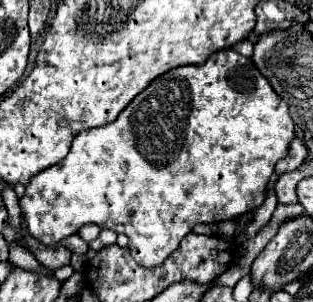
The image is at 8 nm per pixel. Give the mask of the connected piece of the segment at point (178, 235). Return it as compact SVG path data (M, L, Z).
M236 50L214 52L206 64L174 68L144 88L120 116L98 128L82 130L68 156L34 176L20 200L28 230L44 244L72 236L84 224L98 224L128 236L130 256L144 268L160 266L196 224L236 220L262 206L274 166L288 154L294 124L288 106L272 90L250 58Z

